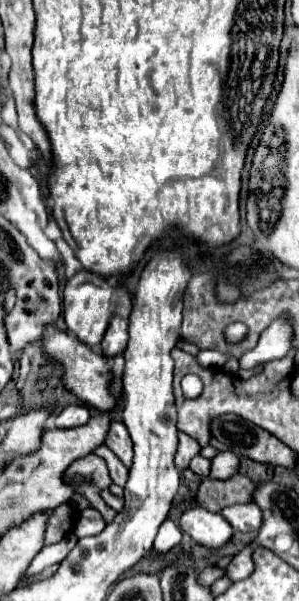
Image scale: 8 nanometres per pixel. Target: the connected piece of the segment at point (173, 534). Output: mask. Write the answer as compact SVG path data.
M165 519L163 525L159 527L159 533L157 533L157 537L155 537L153 549L165 553L165 551L173 549L173 547L179 545L179 543L181 543L181 531L179 531L179 527L177 527L171 519Z

